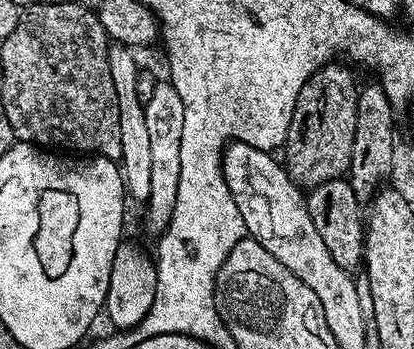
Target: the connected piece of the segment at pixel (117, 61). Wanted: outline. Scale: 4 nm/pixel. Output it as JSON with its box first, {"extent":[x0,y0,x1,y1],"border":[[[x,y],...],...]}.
{"extent":[109,45,152,205],"border":[[[114,45],[109,48],[110,76],[112,85],[116,89],[118,98],[118,112],[120,113],[120,170],[122,184],[126,186],[126,194],[138,205],[145,204],[148,188],[152,179],[152,148],[148,138],[148,124],[144,122],[146,108],[136,97],[136,81],[140,74],[140,66],[134,60],[135,52],[129,47]]]}

